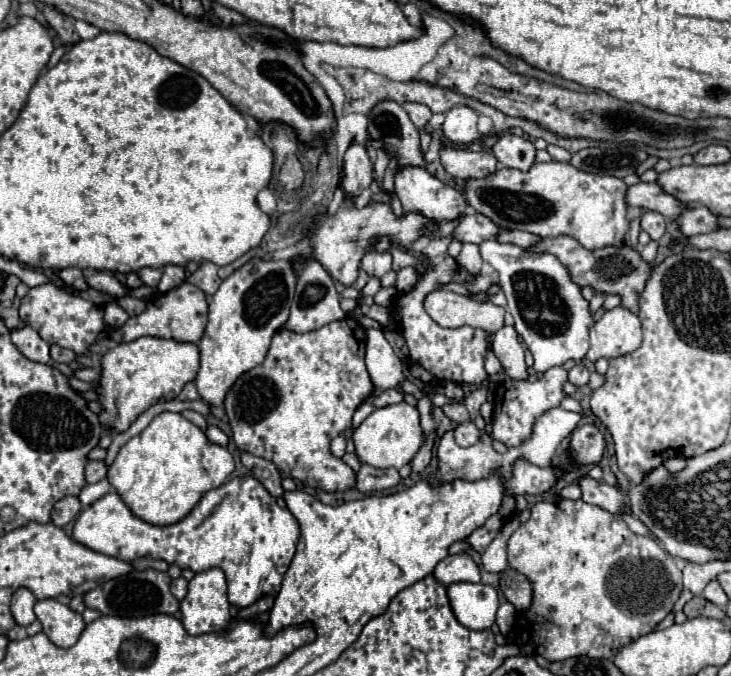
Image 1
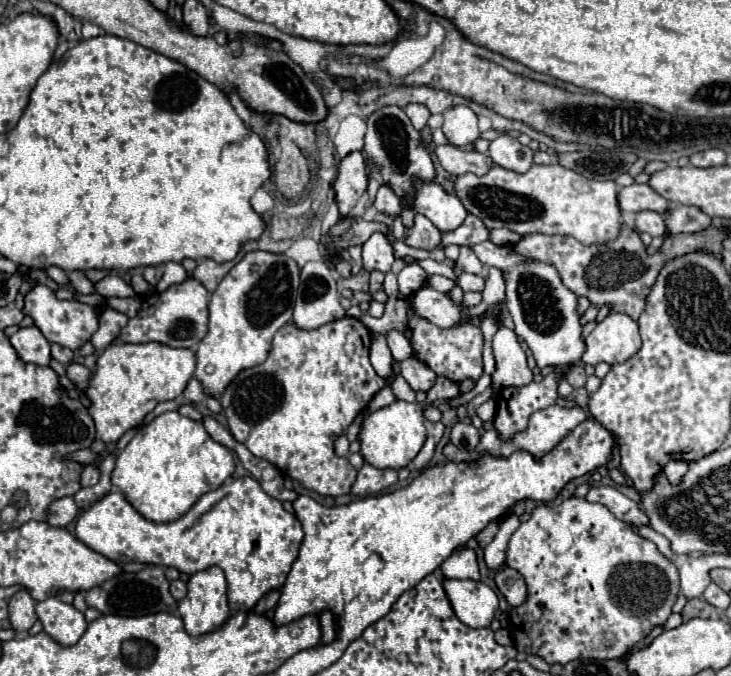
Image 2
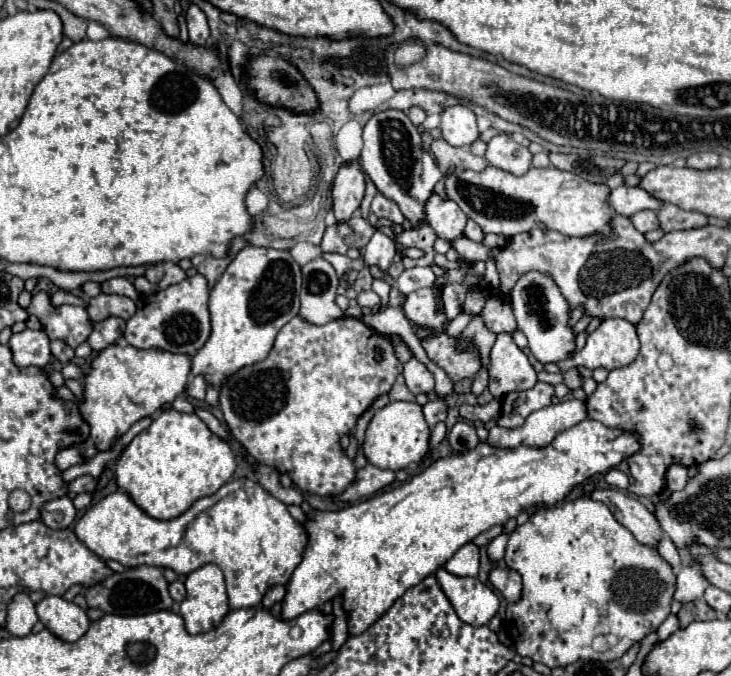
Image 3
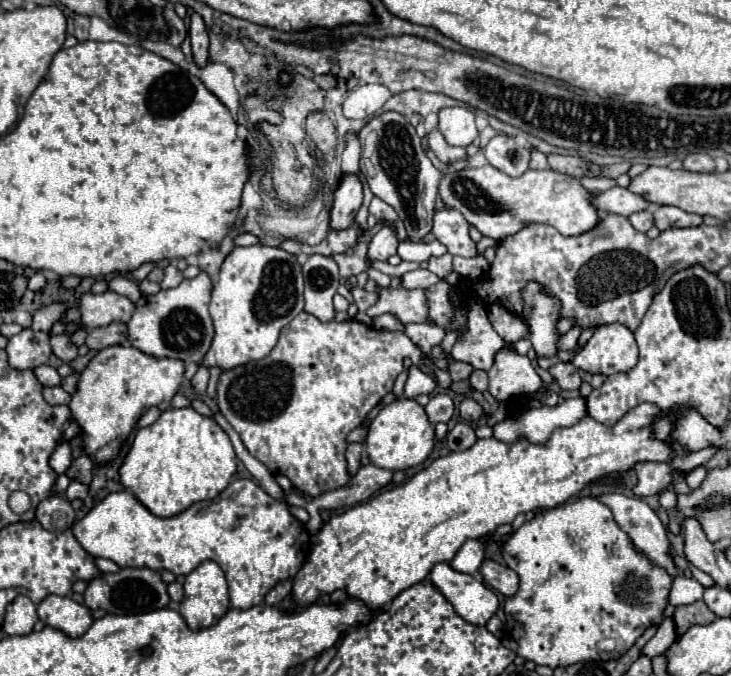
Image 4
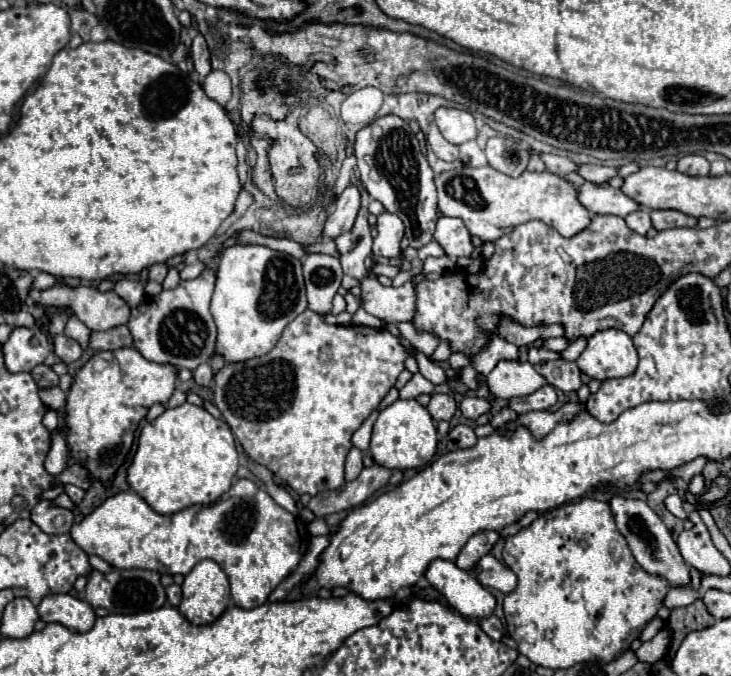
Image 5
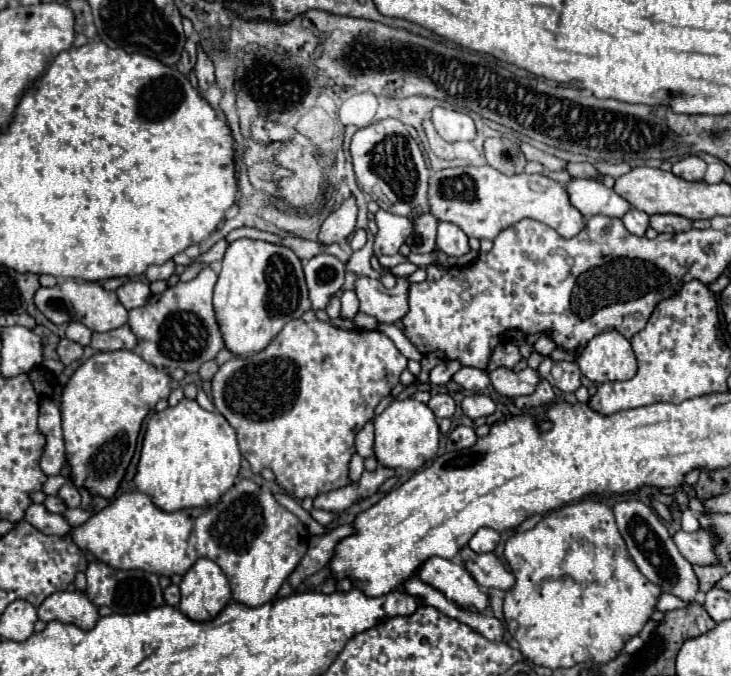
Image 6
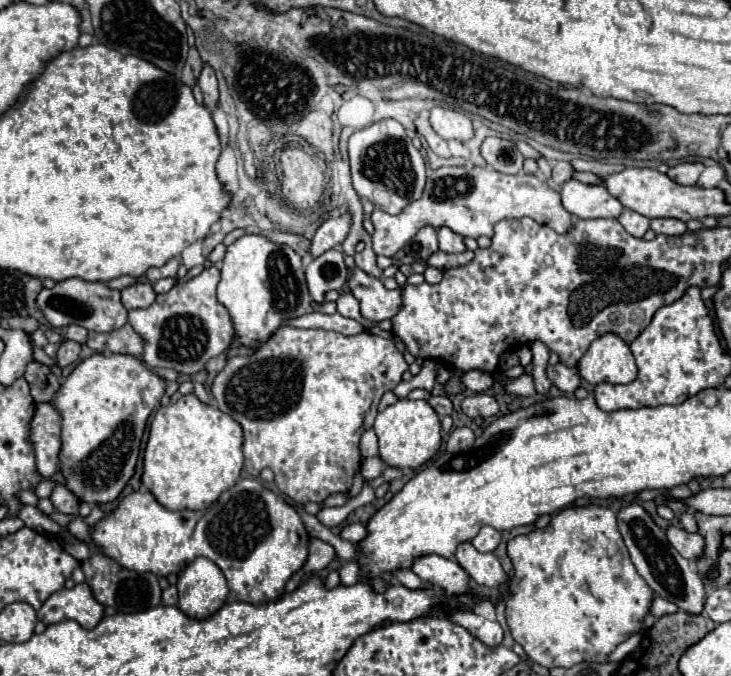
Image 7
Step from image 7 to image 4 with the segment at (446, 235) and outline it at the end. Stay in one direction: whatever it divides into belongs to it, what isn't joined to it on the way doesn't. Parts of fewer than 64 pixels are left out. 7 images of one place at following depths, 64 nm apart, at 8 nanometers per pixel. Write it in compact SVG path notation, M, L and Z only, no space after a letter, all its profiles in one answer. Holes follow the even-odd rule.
M442 206L440 210L434 210L432 236L440 240L452 256L462 258L478 256L476 242L468 234L468 222L464 220L462 212L456 212L454 208Z

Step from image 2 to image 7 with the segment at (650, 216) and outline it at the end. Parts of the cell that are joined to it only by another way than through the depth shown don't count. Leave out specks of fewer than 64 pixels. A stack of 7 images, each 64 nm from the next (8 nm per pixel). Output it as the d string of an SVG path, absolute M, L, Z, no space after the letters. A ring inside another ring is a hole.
M628 208L620 214L618 222L624 226L626 232L630 232L630 234L636 236L636 238L642 238L642 236L646 234L646 230L650 228L650 220L648 220L646 216L642 216L642 214L638 214L638 212L632 212L632 210L628 210Z

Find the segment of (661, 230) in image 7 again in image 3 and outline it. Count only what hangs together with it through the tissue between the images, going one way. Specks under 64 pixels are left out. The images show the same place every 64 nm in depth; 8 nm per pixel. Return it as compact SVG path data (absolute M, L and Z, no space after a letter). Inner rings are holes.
M664 204L658 212L660 218L660 228L664 232L674 232L674 230L692 230L692 228L700 228L708 224L708 218L700 212L692 212L692 210L682 210L674 204Z

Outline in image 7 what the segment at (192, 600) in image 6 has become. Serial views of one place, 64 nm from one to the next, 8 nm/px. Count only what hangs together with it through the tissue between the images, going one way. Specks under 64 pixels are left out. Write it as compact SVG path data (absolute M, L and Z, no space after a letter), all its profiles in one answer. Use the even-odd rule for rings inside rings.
M196 558L178 578L178 608L202 620L216 614L228 598L228 584L220 568L208 558Z

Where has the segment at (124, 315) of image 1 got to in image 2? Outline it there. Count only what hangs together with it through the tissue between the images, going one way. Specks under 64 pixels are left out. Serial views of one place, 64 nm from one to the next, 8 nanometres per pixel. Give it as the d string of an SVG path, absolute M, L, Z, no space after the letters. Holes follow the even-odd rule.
M106 308L102 314L100 314L100 328L98 332L92 336L92 344L96 350L102 350L106 348L118 334L120 330L126 326L128 322L128 316L124 316L122 312L116 312L114 308Z

